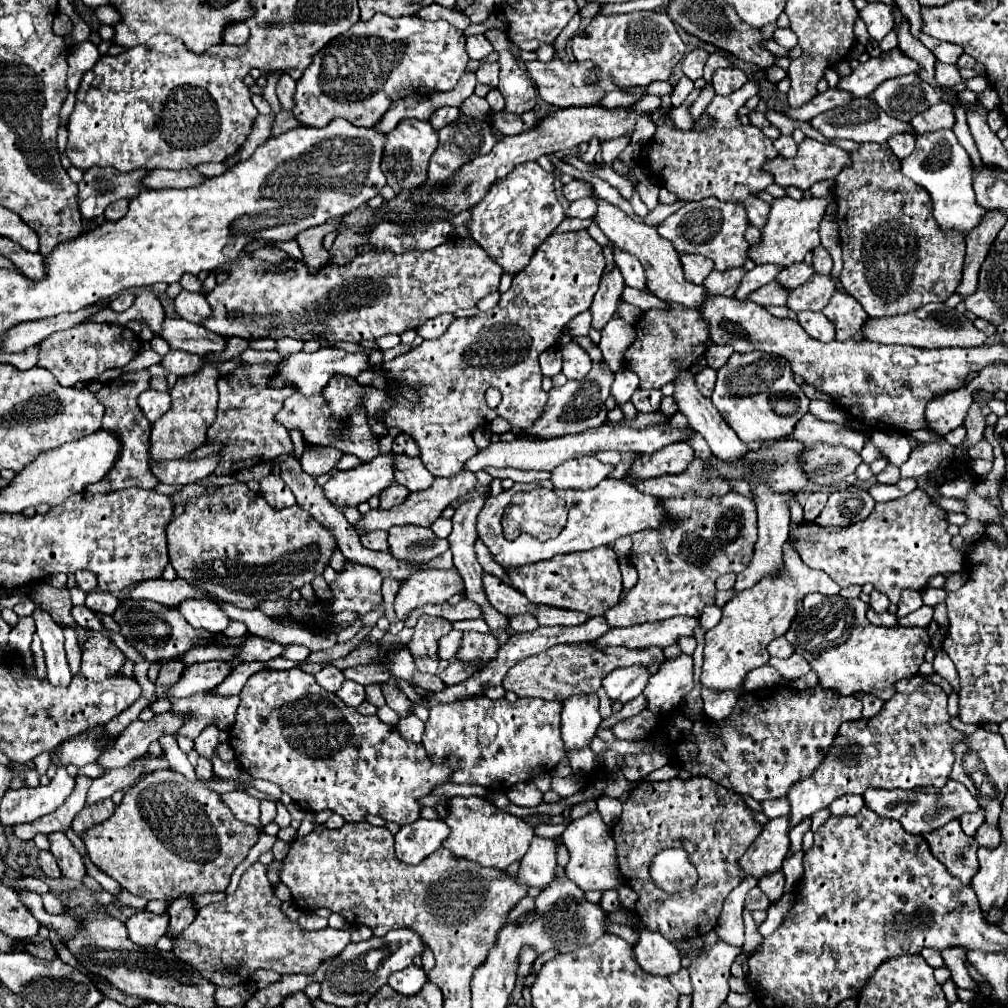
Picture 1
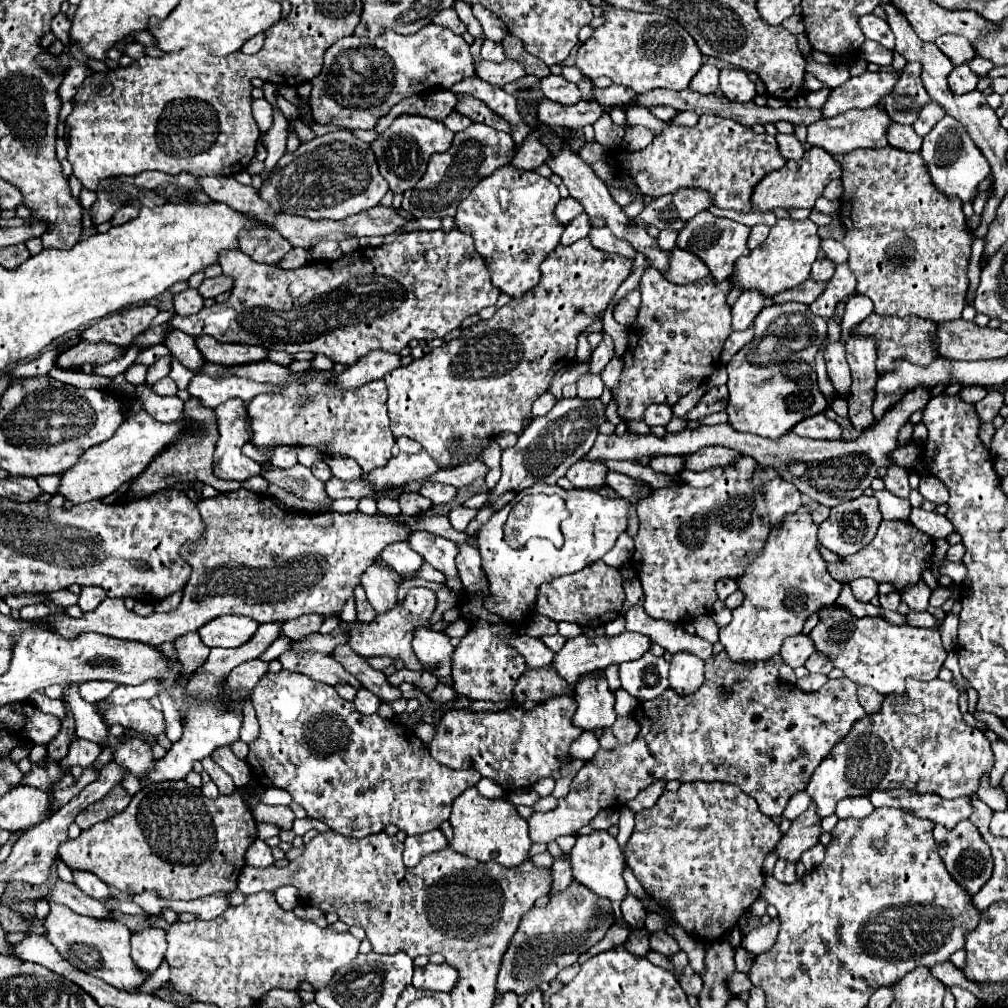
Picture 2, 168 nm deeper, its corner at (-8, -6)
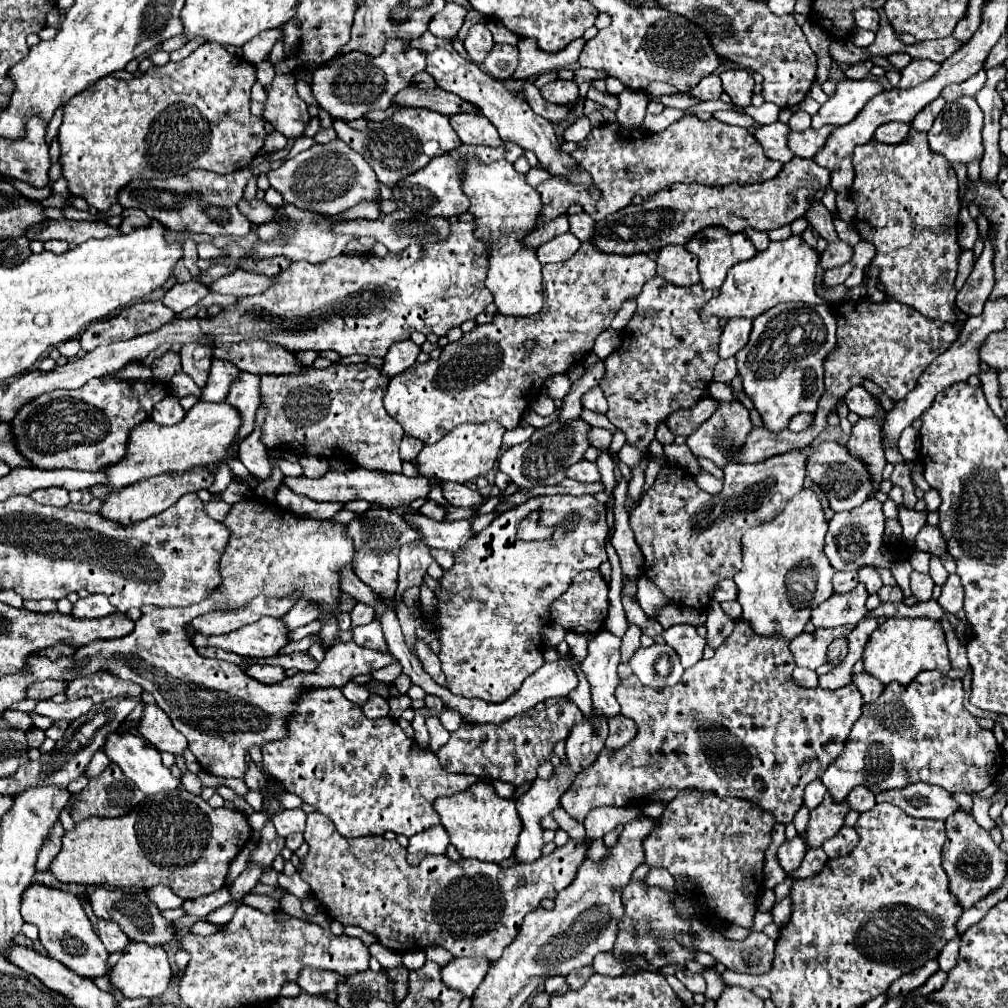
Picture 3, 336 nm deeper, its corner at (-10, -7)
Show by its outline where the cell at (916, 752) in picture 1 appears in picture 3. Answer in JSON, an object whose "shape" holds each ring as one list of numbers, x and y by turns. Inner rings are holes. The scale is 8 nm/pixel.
{"shape":[[936,671,920,673,912,681,912,685,906,685,904,689,900,689,900,685,888,685,882,697,862,707,862,715,854,723,844,751,836,757,836,761,824,771,820,779,828,789,832,801,842,803,848,793,860,785,868,787,872,793,880,793,888,789,902,789,918,781,940,785,950,793,964,791,972,795,976,791,984,791,998,777,1004,765,1004,757,998,749,994,733,990,729,978,727,976,717,966,711,962,699,964,689,960,679,948,679]]}

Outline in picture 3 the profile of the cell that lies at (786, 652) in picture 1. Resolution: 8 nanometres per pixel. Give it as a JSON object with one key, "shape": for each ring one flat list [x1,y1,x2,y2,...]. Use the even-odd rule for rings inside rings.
{"shape":[[844,625,844,627,834,627,834,629,816,629,814,633,800,633,790,641,790,651,796,659,798,667,808,667,808,669,818,669,824,665,824,657,828,651,828,645,836,637,844,637,854,629,854,625]]}

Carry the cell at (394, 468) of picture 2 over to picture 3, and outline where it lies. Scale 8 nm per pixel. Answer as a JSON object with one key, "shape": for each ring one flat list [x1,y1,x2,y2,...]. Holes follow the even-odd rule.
{"shape":[[486,421,480,425,458,425,436,445,424,447,412,463,424,477,438,477,444,481,466,483,470,479,486,475,494,467,502,449,504,431,506,429,496,421]]}

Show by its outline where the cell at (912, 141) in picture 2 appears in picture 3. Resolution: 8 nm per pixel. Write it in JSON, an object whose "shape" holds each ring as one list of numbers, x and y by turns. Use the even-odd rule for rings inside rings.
{"shape":[[884,123,876,129,874,137,880,143,896,145,896,143,906,141,910,137,910,123]]}

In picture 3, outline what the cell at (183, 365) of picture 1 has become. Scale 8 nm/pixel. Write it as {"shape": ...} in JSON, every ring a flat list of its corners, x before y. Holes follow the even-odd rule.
{"shape":[[332,363,326,369,304,367,294,375,261,375,260,403,266,409,266,419,260,439,276,451,338,457,364,469,400,473,398,445,404,429,384,409,382,399,388,381,390,377,384,377,378,367,366,363]]}

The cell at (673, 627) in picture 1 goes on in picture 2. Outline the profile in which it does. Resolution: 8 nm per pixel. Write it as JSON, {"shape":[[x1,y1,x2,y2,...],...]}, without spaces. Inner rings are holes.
{"shape":[[622,632,620,636,608,638,608,636,578,636,578,638,570,638,566,640,564,648,560,652,554,654,552,666,556,668,556,672,568,682,574,684,582,674,592,672,592,670,604,670,610,664,622,664,622,662,630,662,630,660,638,660,644,652,650,650,650,638,644,634,636,634,636,632]]}

